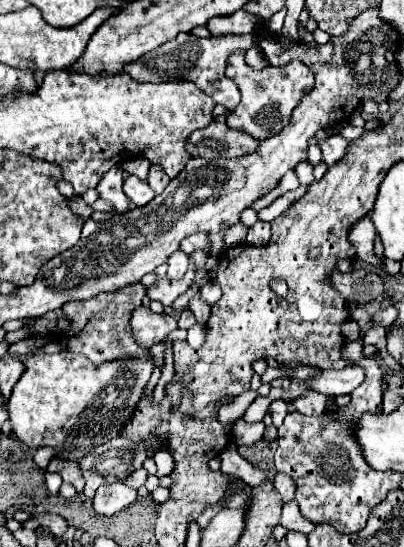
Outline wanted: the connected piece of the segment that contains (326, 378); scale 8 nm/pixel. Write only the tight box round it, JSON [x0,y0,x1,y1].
[308,365,366,397]

